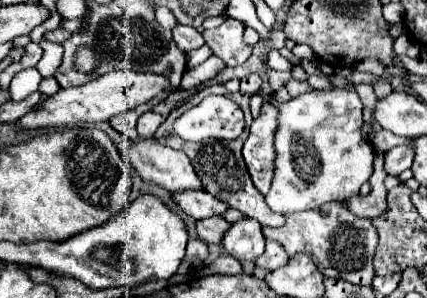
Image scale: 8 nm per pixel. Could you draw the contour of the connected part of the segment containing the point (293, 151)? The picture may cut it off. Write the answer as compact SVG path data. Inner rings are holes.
M336 87L334 91L312 91L312 93L304 93L300 97L294 97L292 101L280 105L276 103L276 107L280 109L280 117L278 117L278 129L276 129L276 139L274 139L274 147L276 147L276 169L274 169L274 181L272 181L272 187L268 191L268 207L280 215L286 215L286 213L294 213L294 211L308 211L308 209L316 209L320 207L322 203L328 203L328 201L344 201L348 197L354 197L358 195L362 183L368 181L368 177L372 175L372 159L374 159L374 149L372 149L372 143L368 139L362 137L360 133L360 125L362 125L362 103L356 95L354 89L340 89Z

